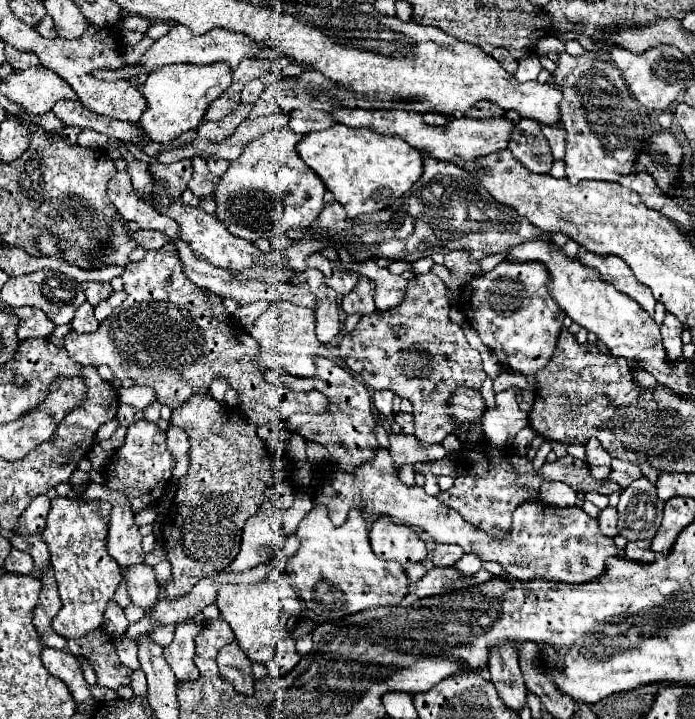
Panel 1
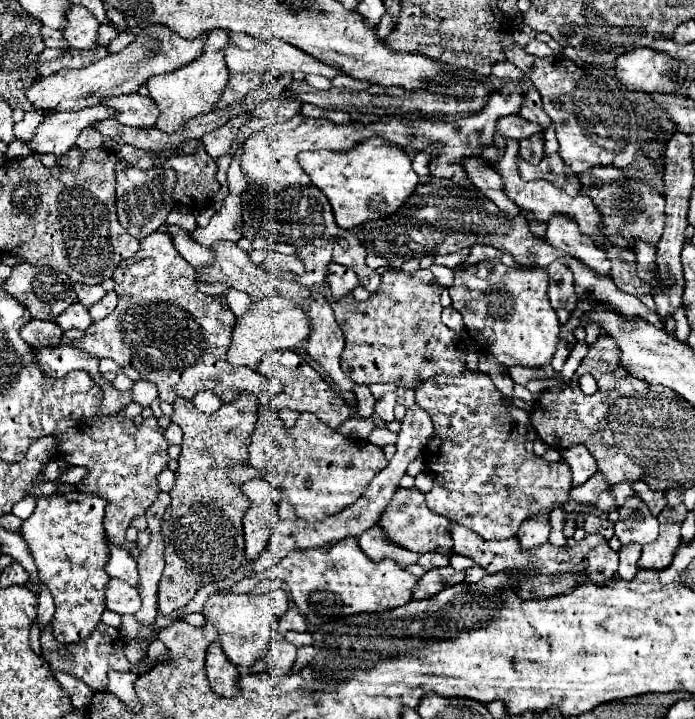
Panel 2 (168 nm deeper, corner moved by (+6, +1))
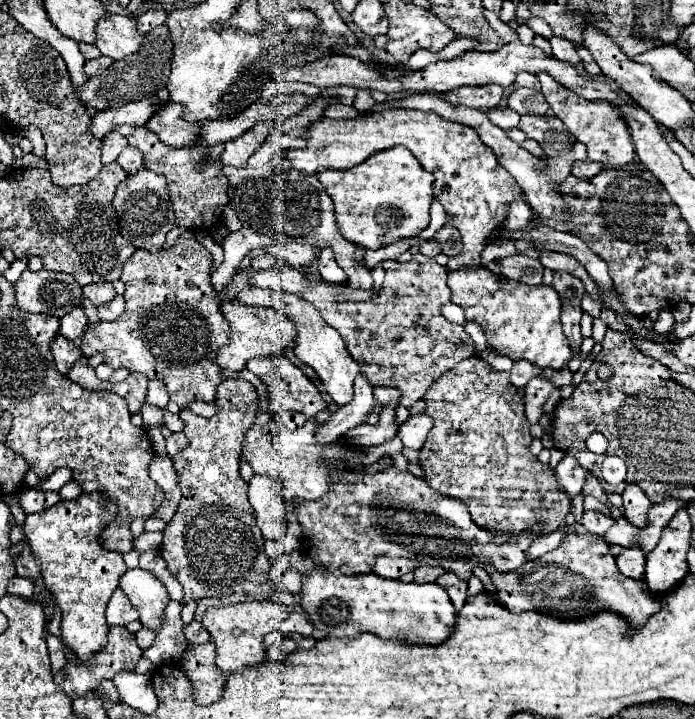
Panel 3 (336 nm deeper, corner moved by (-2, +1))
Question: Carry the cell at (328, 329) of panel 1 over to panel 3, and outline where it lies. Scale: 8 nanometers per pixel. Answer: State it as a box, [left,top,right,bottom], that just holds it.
[239,288,359,406]

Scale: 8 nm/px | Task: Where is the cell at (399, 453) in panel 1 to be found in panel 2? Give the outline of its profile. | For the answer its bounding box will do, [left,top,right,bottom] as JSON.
[367,426,395,448]

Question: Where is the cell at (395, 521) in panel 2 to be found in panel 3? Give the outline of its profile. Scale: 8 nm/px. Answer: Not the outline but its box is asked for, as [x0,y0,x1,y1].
[293,466,533,580]

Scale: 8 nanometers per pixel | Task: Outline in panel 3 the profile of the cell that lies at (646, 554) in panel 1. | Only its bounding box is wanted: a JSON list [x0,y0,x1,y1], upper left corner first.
[615,548,645,580]

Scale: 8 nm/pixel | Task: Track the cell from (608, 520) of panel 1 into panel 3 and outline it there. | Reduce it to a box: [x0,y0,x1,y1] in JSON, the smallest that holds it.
[581,510,615,536]

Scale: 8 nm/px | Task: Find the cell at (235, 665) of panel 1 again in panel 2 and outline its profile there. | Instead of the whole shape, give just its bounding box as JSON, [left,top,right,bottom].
[205,642,241,698]

